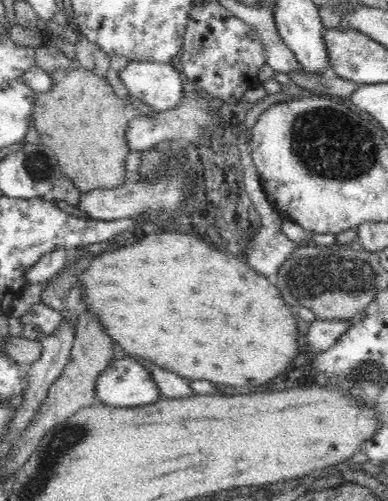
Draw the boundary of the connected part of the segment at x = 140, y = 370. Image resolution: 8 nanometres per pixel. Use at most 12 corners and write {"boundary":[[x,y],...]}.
{"boundary":[[122,355],[98,376],[96,398],[142,407],[161,396],[150,371]]}

